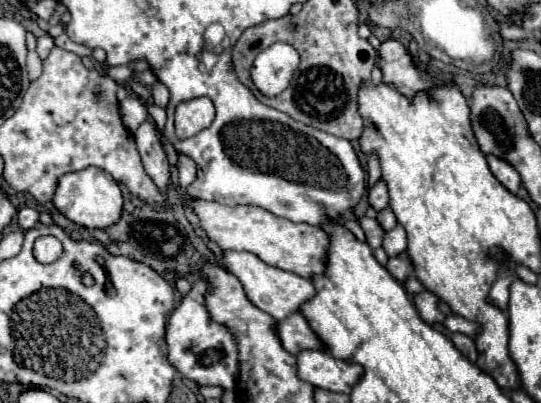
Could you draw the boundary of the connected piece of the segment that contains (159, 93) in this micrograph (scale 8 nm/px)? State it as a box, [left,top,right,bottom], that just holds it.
[153,82,169,108]

